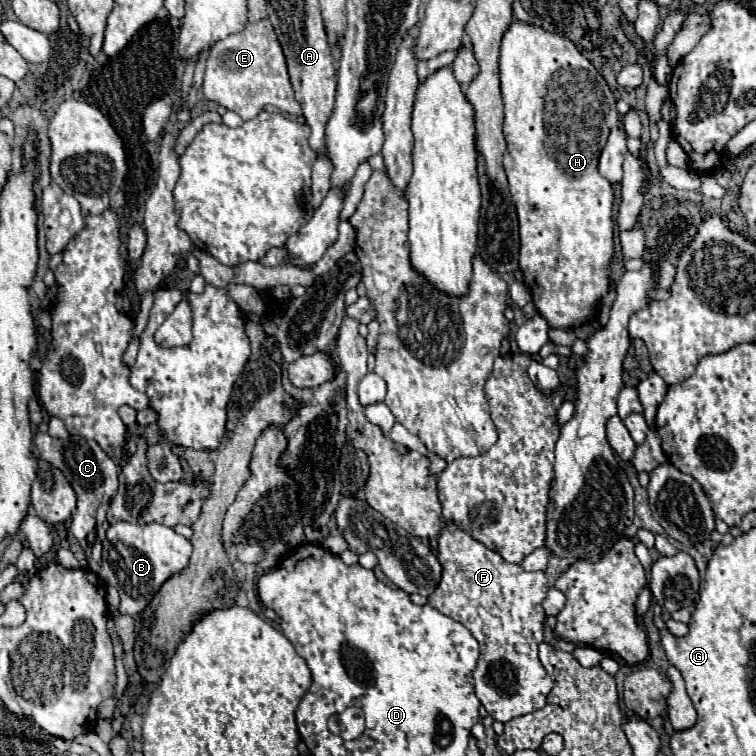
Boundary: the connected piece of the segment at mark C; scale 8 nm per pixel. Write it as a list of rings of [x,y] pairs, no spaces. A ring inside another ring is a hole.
[[[38,433],[34,437],[34,443],[36,443],[40,459],[58,467],[70,481],[72,489],[76,491],[78,509],[76,509],[76,515],[72,517],[70,531],[78,541],[86,541],[94,533],[96,509],[110,501],[106,487],[118,487],[118,465],[98,447],[98,443],[82,439],[82,437],[70,437],[70,439],[62,441],[62,439],[54,439],[46,433]]]

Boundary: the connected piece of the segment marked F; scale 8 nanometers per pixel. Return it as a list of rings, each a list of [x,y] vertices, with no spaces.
[[[452,523],[446,525],[438,537],[438,561],[444,571],[436,591],[428,595],[428,603],[440,613],[460,621],[480,643],[480,657],[474,669],[474,689],[480,703],[500,723],[542,709],[554,687],[550,675],[546,673],[546,669],[538,659],[538,645],[544,639],[544,619],[546,619],[542,601],[546,599],[548,593],[544,571],[528,573],[520,565],[506,563],[496,551],[472,539],[466,531],[458,529]]]

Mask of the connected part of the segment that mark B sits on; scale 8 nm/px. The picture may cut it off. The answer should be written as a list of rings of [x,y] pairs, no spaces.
[[[114,523],[106,531],[106,541],[102,543],[102,573],[100,577],[118,589],[120,593],[120,613],[138,615],[150,603],[150,599],[160,591],[162,583],[170,575],[180,573],[188,567],[192,555],[192,543],[178,535],[174,529],[150,523],[150,525],[132,525],[132,523]]]

